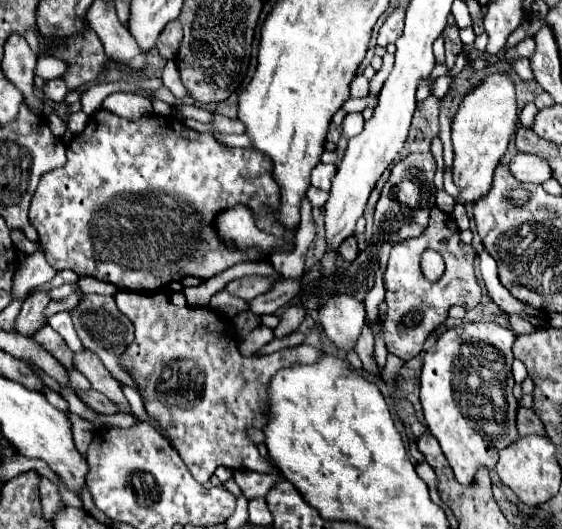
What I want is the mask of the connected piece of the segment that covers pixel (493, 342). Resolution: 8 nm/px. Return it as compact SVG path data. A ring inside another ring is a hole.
M464 321L458 327L448 329L438 337L432 351L424 355L422 377L420 377L420 403L424 407L424 417L430 433L438 439L456 481L462 485L472 485L476 471L486 467L492 471L496 467L498 449L512 445L520 435L516 429L516 411L518 401L512 395L514 377L512 377L512 343L516 335L500 327L498 323L468 323Z

